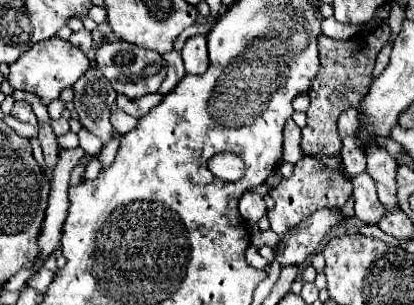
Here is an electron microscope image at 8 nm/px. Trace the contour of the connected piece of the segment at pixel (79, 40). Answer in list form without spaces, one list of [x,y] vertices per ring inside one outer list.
[[[83,29],[83,31],[79,31],[79,33],[71,33],[69,41],[71,41],[75,47],[79,47],[83,53],[87,53],[87,51],[91,49],[91,31]]]

